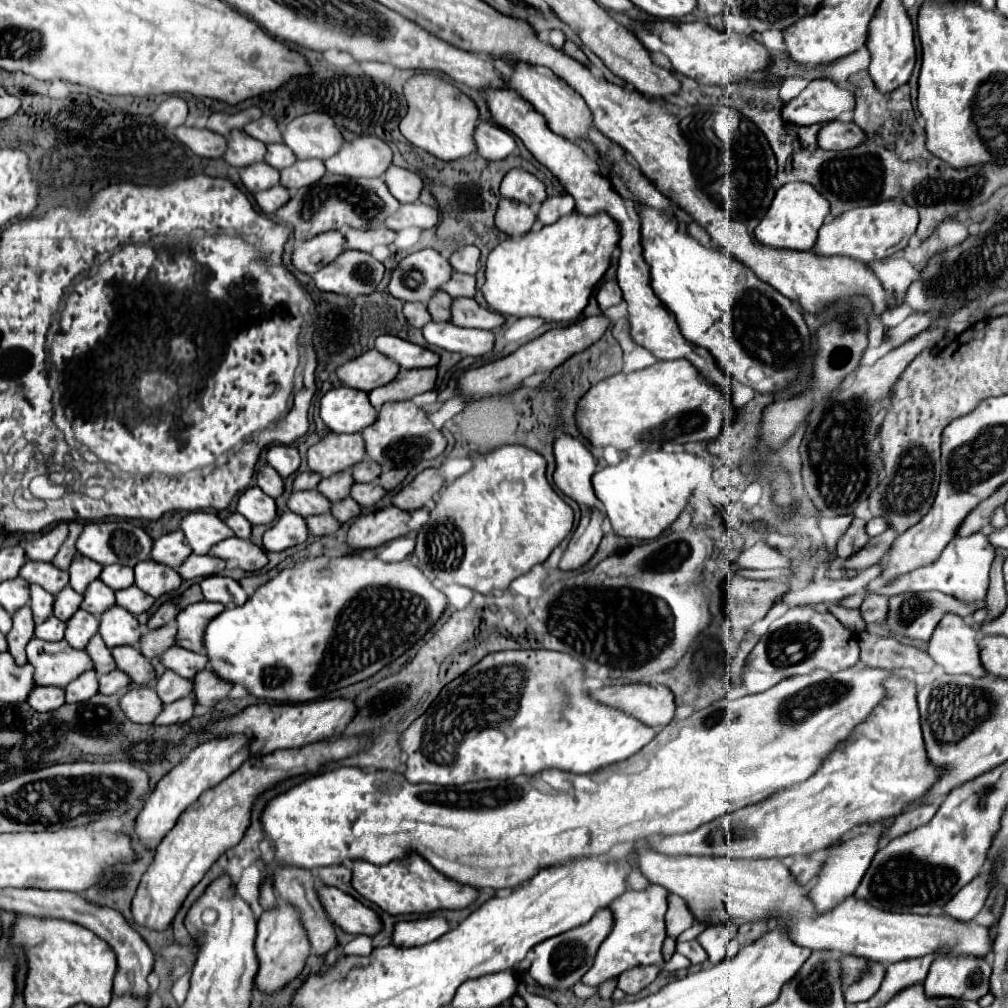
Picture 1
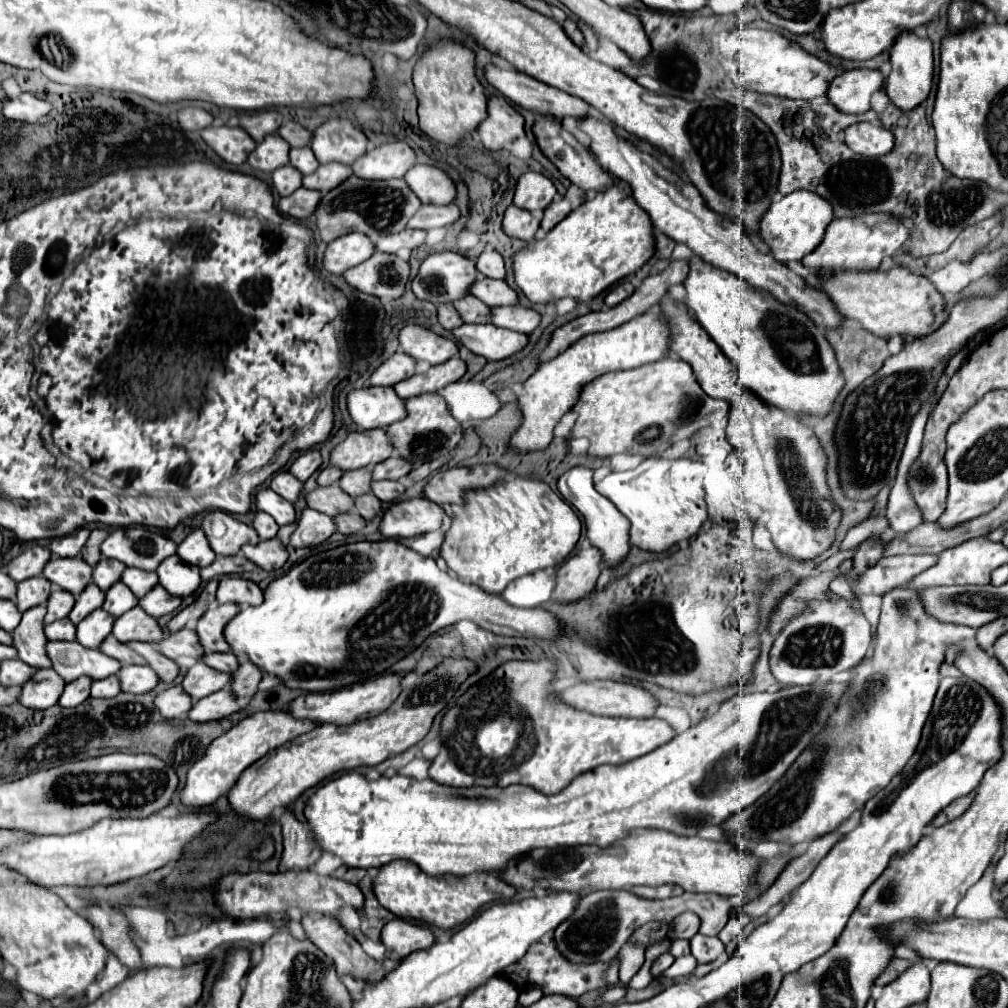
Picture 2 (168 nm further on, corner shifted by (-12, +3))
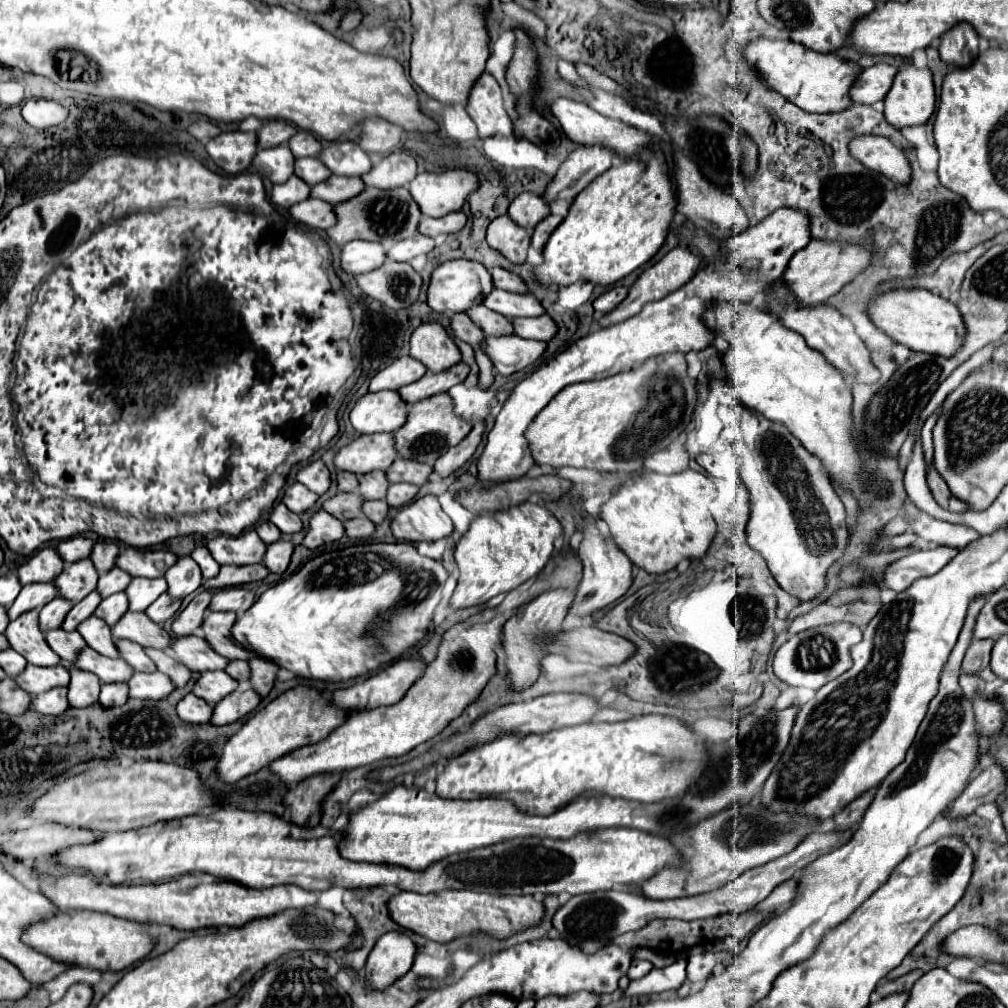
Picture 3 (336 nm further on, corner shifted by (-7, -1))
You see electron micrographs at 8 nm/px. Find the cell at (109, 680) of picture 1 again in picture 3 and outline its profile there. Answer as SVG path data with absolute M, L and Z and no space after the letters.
M137 672L129 680L129 696L131 698L159 700L159 698L167 698L173 690L175 690L175 686L173 686L171 678L161 672L153 672L153 674Z

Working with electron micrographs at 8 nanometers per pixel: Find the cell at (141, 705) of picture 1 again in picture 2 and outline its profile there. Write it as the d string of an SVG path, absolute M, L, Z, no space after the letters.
M172 686L164 692L160 692L154 700L154 706L160 710L162 718L170 720L170 718L184 718L186 712L192 706L190 696L182 690L182 686Z

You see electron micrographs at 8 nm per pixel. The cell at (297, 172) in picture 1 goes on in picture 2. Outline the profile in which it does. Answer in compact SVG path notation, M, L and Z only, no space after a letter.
M338 162L320 164L314 174L302 178L302 186L318 192L328 192L336 188L340 182L344 182L348 176L352 176L352 170L346 164L338 164Z

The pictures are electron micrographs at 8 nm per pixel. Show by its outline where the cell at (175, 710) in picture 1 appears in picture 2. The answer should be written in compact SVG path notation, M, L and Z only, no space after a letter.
M218 690L210 696L196 700L186 716L194 722L210 722L210 720L220 720L224 716L230 716L236 710L238 710L236 698L228 690Z

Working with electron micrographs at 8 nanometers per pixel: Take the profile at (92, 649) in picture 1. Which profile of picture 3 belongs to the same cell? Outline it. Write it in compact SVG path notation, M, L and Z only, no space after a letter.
M117 640L115 642L121 656L139 672L155 672L157 668L153 666L153 660L145 654L145 648L141 644L135 644L131 640Z

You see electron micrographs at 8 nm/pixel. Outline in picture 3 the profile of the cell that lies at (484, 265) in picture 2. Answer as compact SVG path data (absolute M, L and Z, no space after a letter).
M493 268L491 276L493 276L493 282L495 282L495 288L507 290L507 292L517 292L517 294L529 294L529 288L523 282L523 278L513 274L513 272L509 272L509 270Z

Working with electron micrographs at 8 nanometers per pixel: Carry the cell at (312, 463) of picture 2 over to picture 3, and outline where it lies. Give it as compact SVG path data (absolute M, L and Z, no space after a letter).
M315 460L297 474L297 482L305 484L311 492L325 494L331 488L331 472L323 460Z

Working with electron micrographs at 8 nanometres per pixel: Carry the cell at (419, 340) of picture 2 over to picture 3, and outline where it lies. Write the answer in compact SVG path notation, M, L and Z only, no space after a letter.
M439 322L421 324L411 336L409 354L423 362L431 372L443 372L461 362L461 352Z

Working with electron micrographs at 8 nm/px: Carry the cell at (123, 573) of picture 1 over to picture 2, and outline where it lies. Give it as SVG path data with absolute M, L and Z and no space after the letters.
M126 568L120 580L122 580L138 598L142 598L150 588L154 588L154 586L158 584L156 572L146 572L146 570L138 570L138 568Z

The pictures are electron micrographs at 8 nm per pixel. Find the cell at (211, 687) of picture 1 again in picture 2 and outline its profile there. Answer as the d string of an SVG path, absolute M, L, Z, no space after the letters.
M244 662L238 666L238 670L234 670L230 690L238 700L244 700L244 698L248 700L254 696L260 680L262 680L262 672L254 664Z

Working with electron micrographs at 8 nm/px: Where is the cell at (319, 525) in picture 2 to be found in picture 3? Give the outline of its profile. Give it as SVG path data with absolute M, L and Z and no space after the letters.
M319 510L319 512L313 514L313 518L309 522L309 532L307 532L305 540L303 540L303 546L317 548L321 544L339 540L343 534L345 534L343 522L337 520L337 518L333 518L329 512Z

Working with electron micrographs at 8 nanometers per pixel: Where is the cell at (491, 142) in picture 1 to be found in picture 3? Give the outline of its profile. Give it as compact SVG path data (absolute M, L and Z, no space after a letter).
M489 72L481 74L479 82L471 88L465 110L477 124L481 138L489 138L493 134L513 134L513 120L503 106L501 86Z

